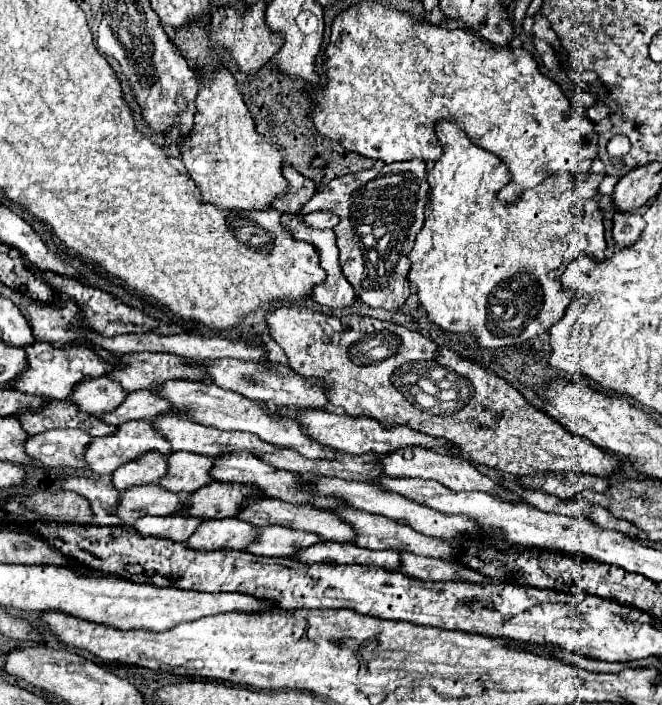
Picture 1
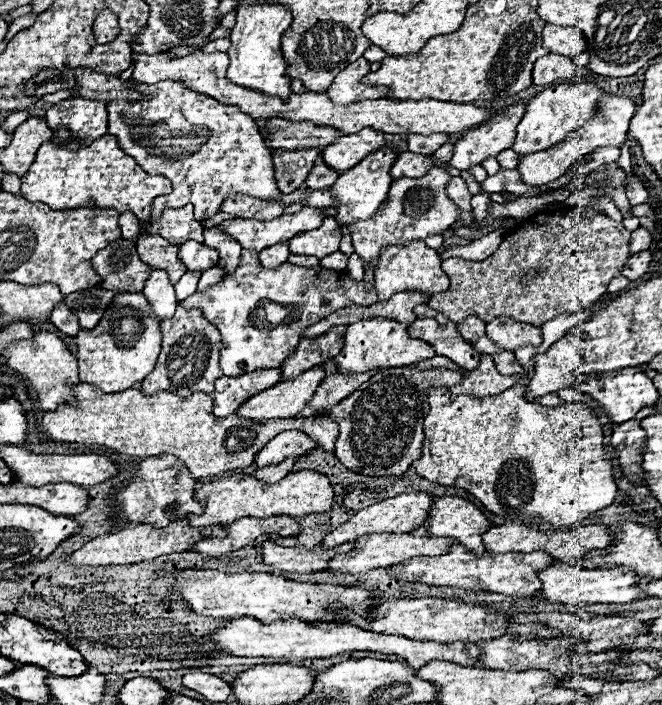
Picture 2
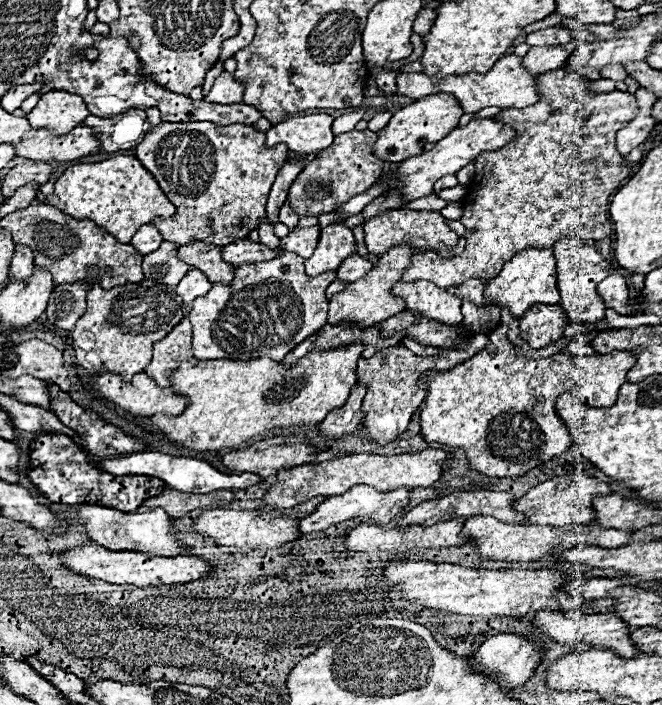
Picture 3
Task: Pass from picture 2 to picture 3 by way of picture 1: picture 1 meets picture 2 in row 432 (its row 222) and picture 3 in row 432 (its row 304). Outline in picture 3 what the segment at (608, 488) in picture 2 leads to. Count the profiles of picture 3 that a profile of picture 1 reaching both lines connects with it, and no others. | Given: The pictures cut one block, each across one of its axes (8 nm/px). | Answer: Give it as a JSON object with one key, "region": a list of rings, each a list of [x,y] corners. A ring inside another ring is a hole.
{"region":[[[498,326],[496,332],[488,336],[488,344],[468,358],[466,362],[454,366],[446,372],[424,374],[420,382],[428,380],[428,396],[422,408],[422,436],[426,442],[440,442],[452,448],[462,448],[470,460],[470,466],[492,478],[512,478],[520,476],[552,456],[566,452],[572,442],[566,426],[556,418],[554,402],[560,394],[572,392],[582,404],[606,408],[612,406],[620,386],[626,382],[626,372],[636,364],[632,352],[614,350],[610,354],[574,356],[574,354],[554,354],[550,358],[532,360],[516,352],[516,342],[508,340],[508,330]]]}

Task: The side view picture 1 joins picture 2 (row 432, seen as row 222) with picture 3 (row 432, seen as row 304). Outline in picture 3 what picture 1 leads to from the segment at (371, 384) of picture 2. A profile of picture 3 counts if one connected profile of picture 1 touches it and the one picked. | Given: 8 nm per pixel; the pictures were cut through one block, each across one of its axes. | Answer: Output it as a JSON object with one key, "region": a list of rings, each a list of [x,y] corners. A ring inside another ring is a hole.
{"region":[[[478,334],[474,336],[474,340],[468,340],[458,348],[440,348],[440,354],[434,358],[416,356],[402,344],[394,348],[384,348],[376,352],[372,358],[360,358],[356,374],[360,384],[368,384],[368,392],[364,398],[364,420],[362,420],[368,430],[368,436],[380,446],[392,442],[398,434],[406,430],[412,414],[418,410],[420,402],[426,398],[426,388],[418,383],[420,376],[426,370],[454,368],[458,362],[464,362],[466,358],[472,358],[476,352],[480,352],[486,346],[486,342],[488,342],[486,334]]]}

